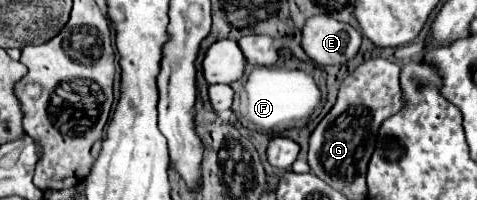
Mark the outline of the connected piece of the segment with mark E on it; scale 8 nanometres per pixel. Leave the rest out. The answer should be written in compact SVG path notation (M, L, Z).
M313 16L303 26L303 48L319 66L345 64L361 46L361 32L331 16Z

